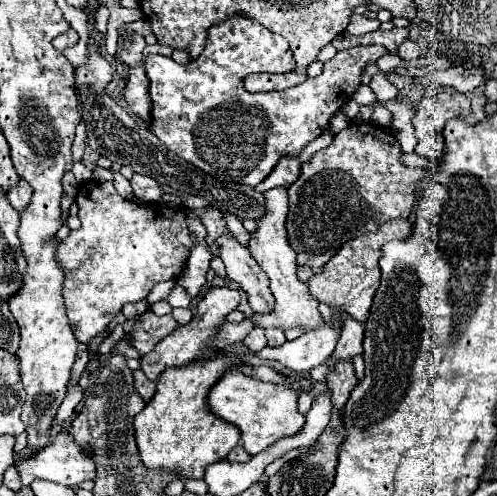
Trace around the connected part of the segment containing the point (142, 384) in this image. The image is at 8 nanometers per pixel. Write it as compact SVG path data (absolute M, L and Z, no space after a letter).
M141 369L134 371L134 374L141 374L134 376L135 393L139 393L143 397L143 401L149 403L149 399L153 399L153 395L155 395L155 381L149 380Z

